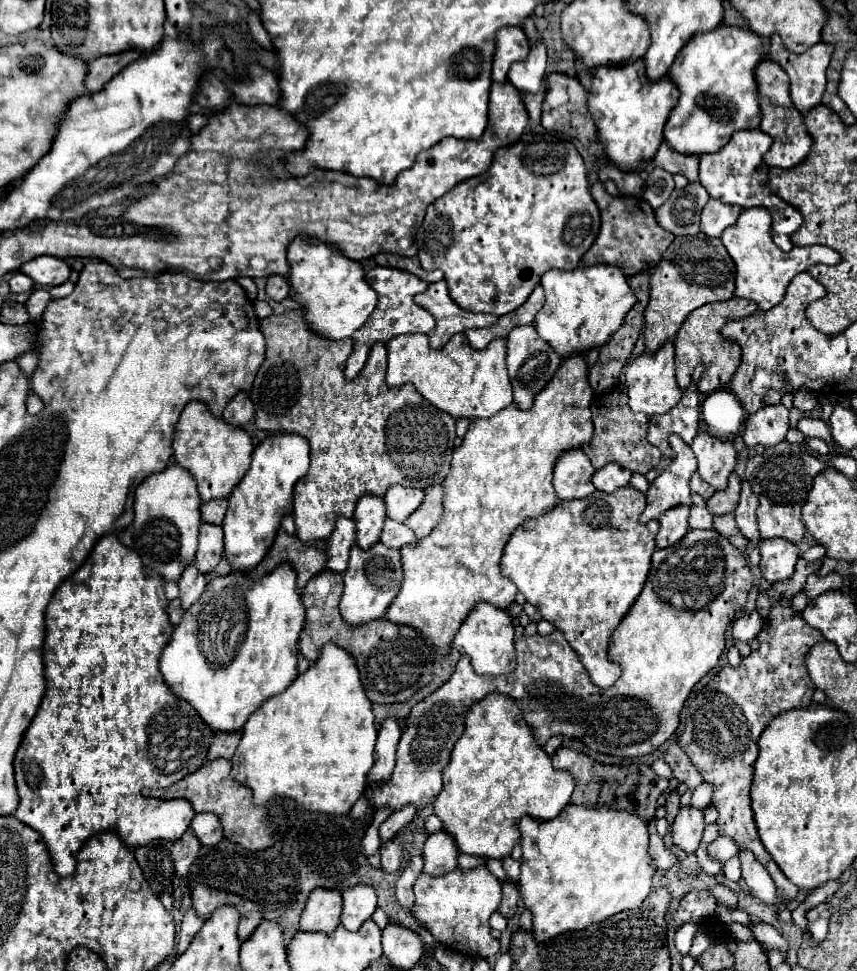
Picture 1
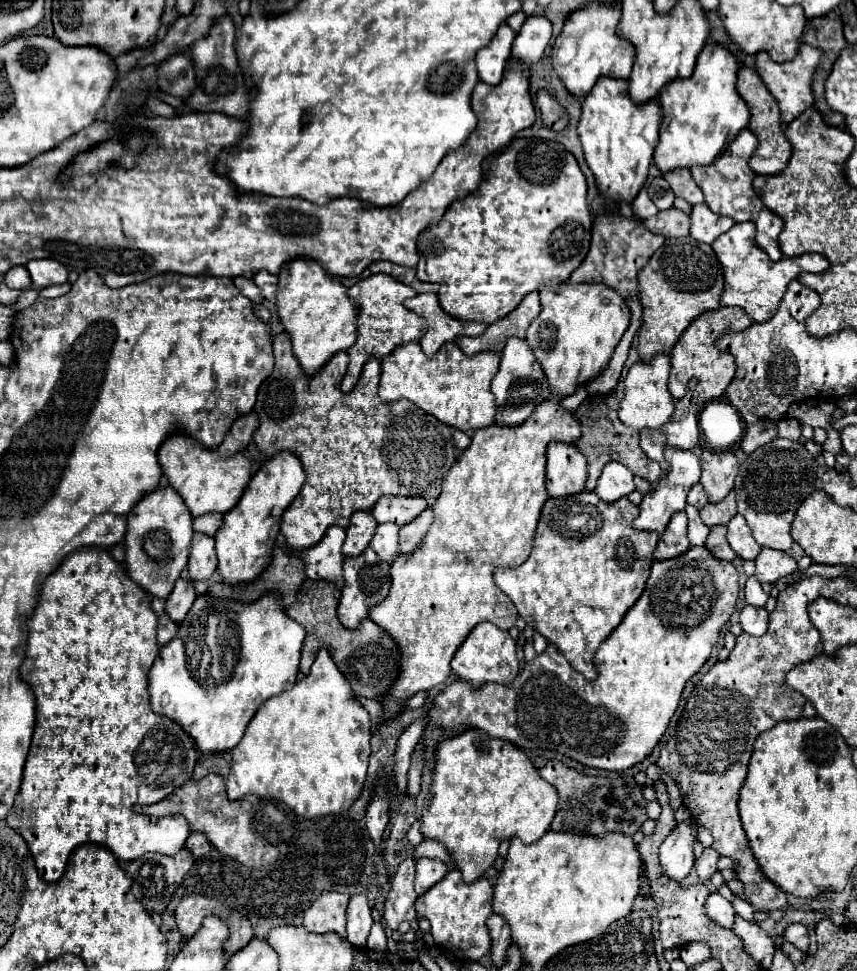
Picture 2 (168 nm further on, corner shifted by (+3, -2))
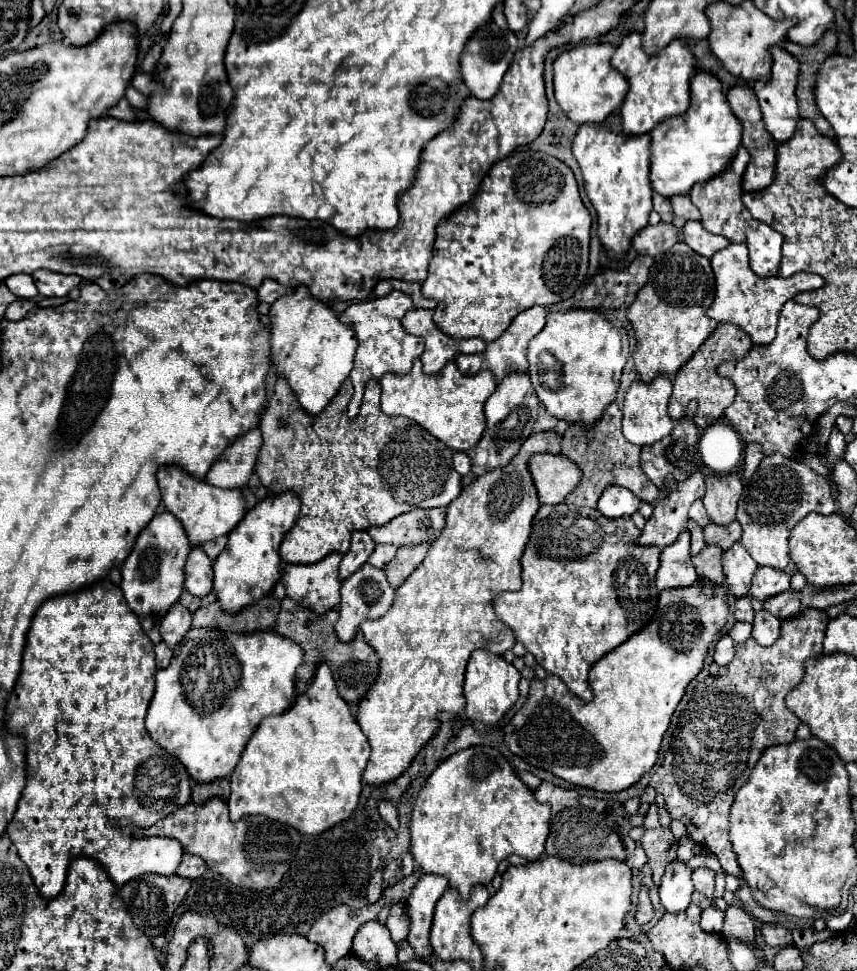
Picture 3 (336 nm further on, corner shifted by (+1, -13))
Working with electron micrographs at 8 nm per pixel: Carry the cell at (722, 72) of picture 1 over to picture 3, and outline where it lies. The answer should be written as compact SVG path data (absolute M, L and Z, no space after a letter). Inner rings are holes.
M697 72L691 80L691 106L683 118L669 118L651 134L651 188L671 198L689 194L693 184L707 182L731 164L741 146L741 126L731 114L721 82L707 72Z

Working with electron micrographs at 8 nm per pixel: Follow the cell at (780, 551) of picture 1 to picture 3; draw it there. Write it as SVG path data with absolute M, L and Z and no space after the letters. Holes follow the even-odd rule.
M761 566L755 570L753 582L751 582L751 596L757 600L767 600L773 598L785 590L789 590L789 574L769 568L769 566Z

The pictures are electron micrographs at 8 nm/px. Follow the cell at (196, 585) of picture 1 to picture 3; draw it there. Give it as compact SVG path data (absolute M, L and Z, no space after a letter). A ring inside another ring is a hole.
M175 604L167 612L167 618L161 618L161 626L159 626L161 638L169 648L175 648L189 632L189 628L191 628L191 612L181 604Z

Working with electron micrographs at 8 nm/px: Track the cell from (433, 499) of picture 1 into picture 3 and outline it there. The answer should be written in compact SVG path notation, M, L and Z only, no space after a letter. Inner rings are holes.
M411 546L411 548L397 550L395 558L385 566L385 576L389 584L397 588L399 582L403 582L403 578L407 578L423 562L427 550L429 546Z

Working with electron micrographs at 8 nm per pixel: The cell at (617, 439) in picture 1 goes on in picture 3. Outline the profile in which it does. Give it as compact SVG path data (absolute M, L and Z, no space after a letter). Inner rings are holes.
M611 404L605 410L599 424L595 424L595 430L591 430L591 434L583 434L583 430L577 430L579 426L569 426L565 430L565 434L561 438L561 454L567 456L571 462L575 462L579 466L579 470L583 472L577 488L567 496L567 504L595 508L603 490L611 484L631 490L639 500L649 502L649 504L659 498L657 486L639 468L641 448L625 440L625 436L621 432L621 420L623 418L621 418L619 406Z

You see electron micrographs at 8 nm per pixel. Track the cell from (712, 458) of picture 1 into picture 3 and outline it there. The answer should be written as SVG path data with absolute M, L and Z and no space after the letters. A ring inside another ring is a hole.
M737 474L707 476L705 484L707 484L707 490L703 496L703 504L711 522L721 526L731 524L735 520L739 496L743 492L741 478Z

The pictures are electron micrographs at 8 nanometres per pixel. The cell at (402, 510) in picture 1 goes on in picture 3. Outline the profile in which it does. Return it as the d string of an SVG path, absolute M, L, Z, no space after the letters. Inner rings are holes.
M445 508L411 510L385 526L373 526L367 532L377 544L393 544L397 548L431 544L445 528L445 514Z

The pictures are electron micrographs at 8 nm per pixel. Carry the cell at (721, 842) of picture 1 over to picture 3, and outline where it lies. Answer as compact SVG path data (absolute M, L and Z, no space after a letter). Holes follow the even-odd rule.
M697 868L693 872L693 884L695 884L695 890L703 896L707 896L709 900L713 898L713 882L715 880L715 872L711 872L709 868Z

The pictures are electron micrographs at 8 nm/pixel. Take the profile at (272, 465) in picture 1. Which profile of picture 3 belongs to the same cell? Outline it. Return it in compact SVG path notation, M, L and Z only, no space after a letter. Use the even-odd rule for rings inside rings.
M283 492L279 496L269 496L257 502L245 518L231 530L229 542L223 554L215 560L213 570L213 594L227 614L241 612L245 606L261 600L269 592L273 592L277 580L281 578L281 558L279 546L283 536L291 530L299 516L299 498L293 492Z

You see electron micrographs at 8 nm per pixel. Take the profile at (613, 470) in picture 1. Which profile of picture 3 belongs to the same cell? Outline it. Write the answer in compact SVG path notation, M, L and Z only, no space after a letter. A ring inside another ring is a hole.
M609 486L609 490L603 492L603 498L597 504L597 510L605 518L631 516L633 512L637 512L637 508L639 508L639 498L635 498L635 494L619 486Z

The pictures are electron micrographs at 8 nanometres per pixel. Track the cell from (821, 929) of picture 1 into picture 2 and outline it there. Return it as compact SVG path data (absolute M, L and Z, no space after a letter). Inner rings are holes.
M801 923L789 925L789 929L785 929L785 937L789 943L799 947L801 951L809 951L809 929L805 925Z

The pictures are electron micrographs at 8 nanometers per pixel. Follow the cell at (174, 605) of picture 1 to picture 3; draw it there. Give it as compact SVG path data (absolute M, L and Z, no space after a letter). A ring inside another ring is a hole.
M159 642L159 644L155 646L155 654L157 654L157 670L167 668L167 666L169 666L169 660L171 660L171 656L173 656L173 652L171 652L167 646L163 646L163 642Z

